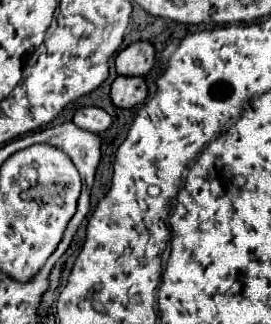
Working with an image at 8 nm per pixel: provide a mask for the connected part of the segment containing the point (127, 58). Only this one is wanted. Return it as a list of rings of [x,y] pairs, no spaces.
[[[135,42],[115,56],[119,76],[145,76],[155,62],[155,48],[149,42]]]

